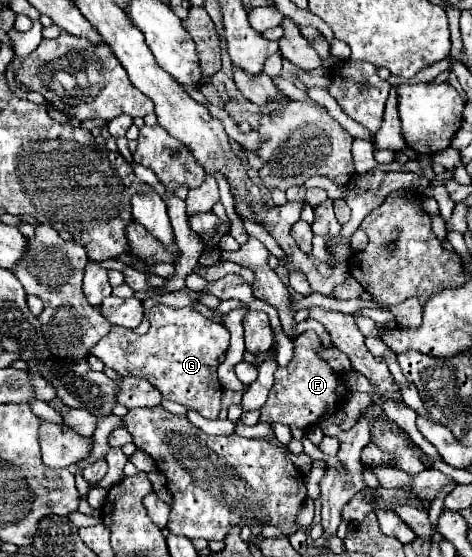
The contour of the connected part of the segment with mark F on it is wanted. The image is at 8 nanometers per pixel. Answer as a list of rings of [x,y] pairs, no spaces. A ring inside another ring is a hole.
[[[304,332],[294,342],[294,358],[286,368],[278,368],[274,374],[274,386],[270,390],[270,396],[266,404],[260,410],[260,422],[282,422],[288,426],[298,428],[310,428],[316,424],[316,420],[326,412],[336,408],[336,404],[342,402],[342,394],[346,392],[346,386],[342,378],[324,362],[318,358],[316,350],[320,348],[320,338],[316,332]]]

